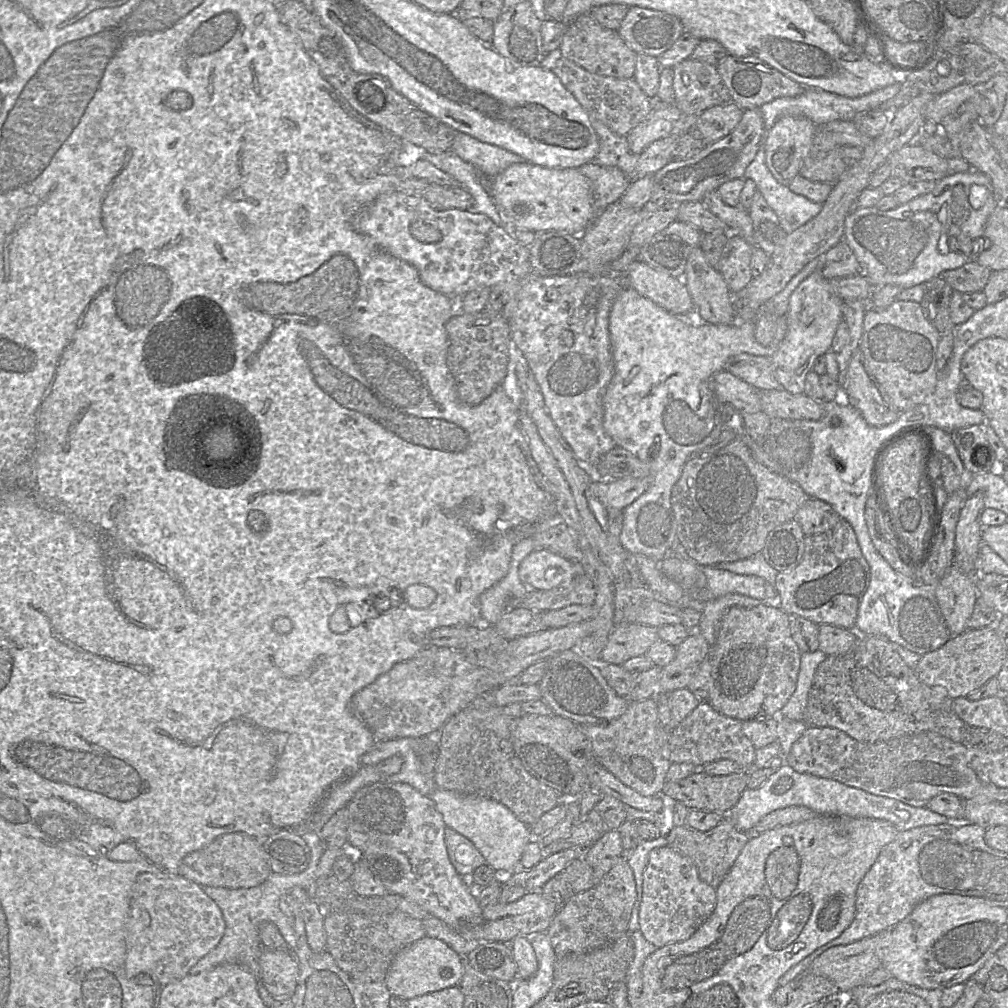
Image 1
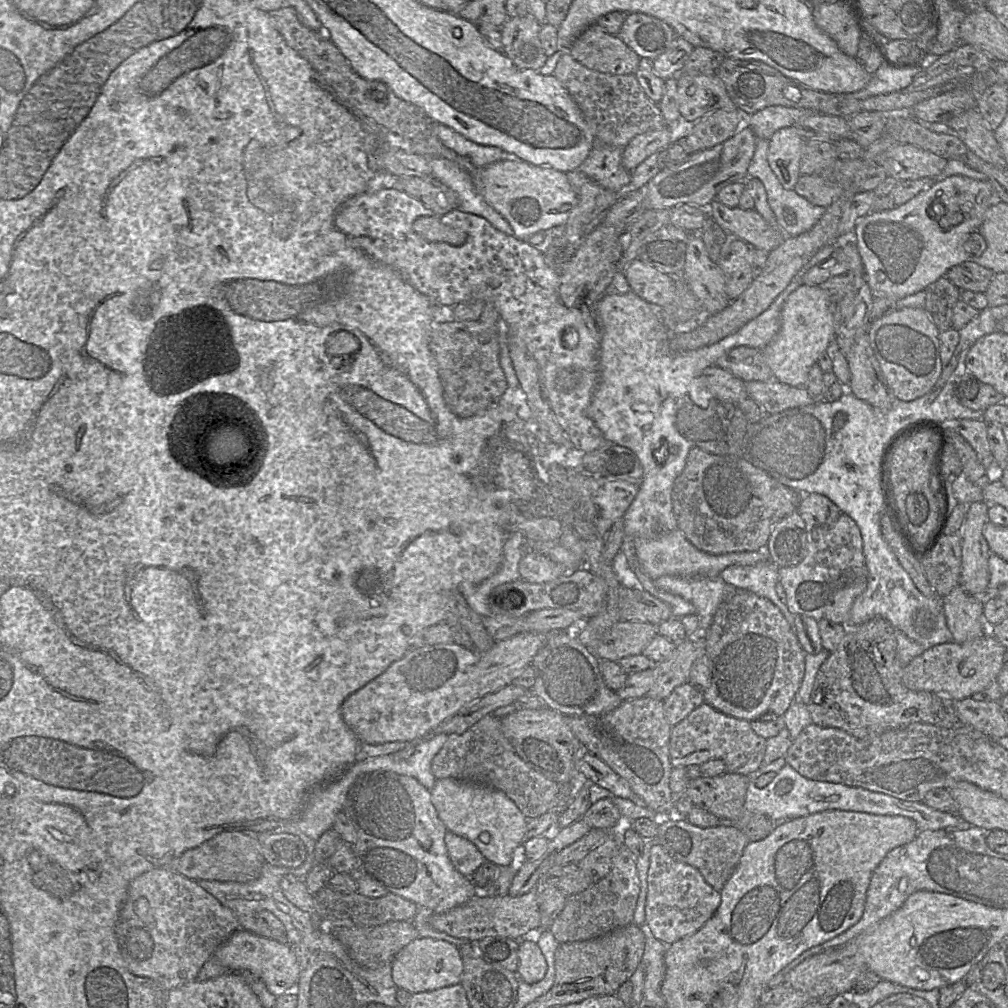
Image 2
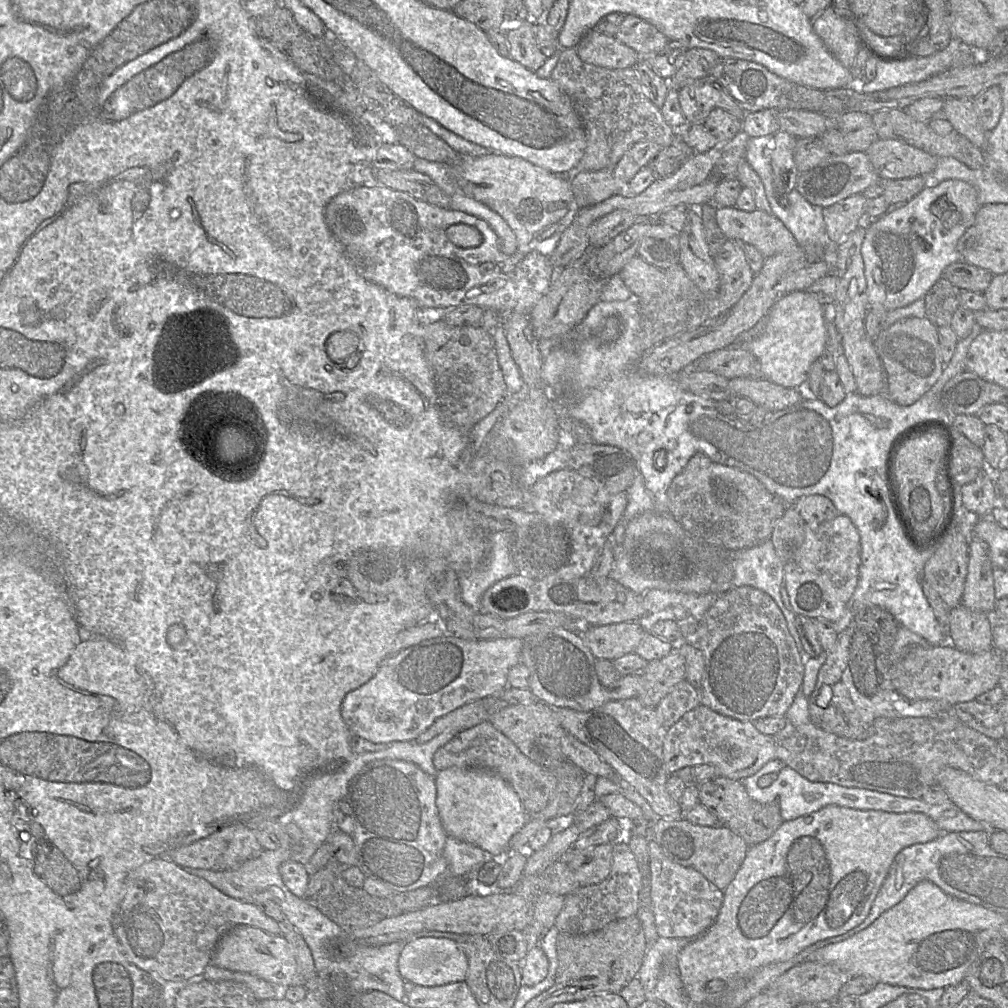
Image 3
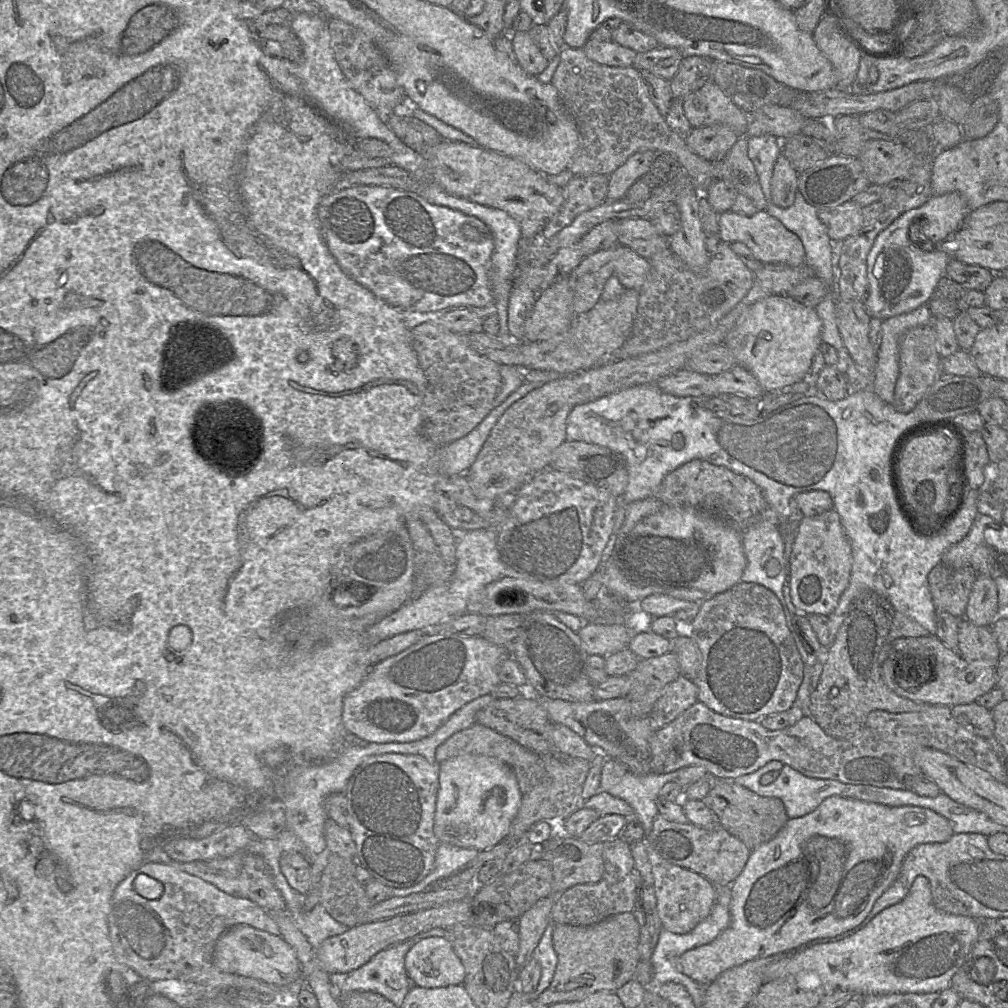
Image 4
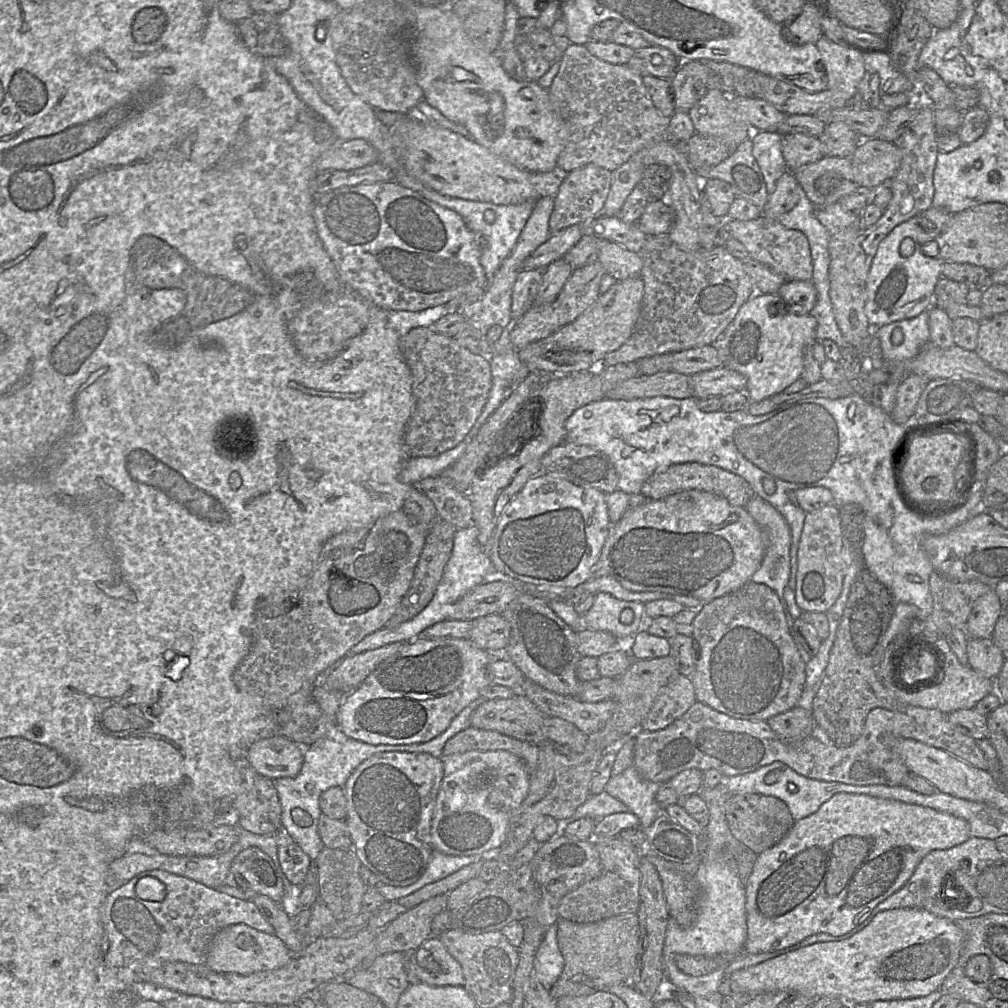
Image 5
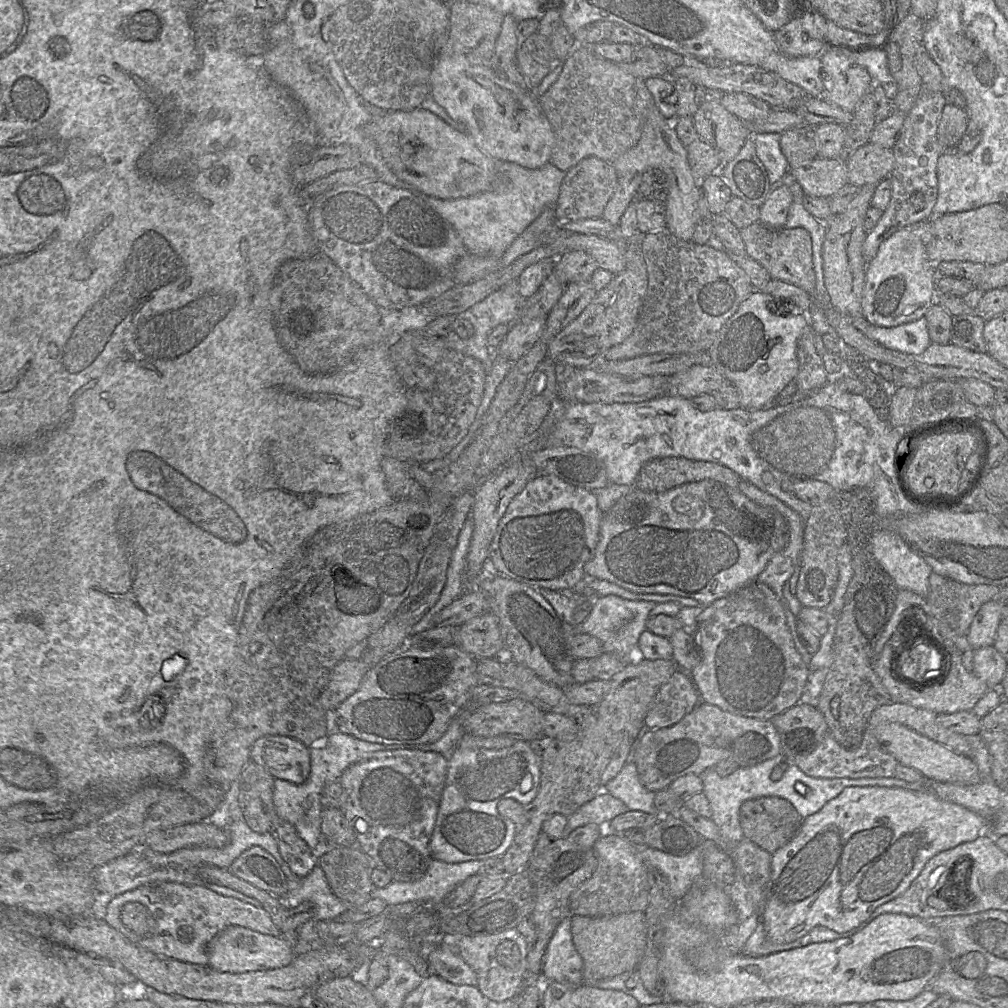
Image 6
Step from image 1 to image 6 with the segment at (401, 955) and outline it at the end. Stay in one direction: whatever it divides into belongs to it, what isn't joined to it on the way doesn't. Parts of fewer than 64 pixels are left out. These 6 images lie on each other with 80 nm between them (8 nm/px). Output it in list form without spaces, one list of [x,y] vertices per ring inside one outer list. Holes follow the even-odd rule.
[[[438,944],[426,959],[430,972],[454,984],[477,985],[474,970],[448,948]]]

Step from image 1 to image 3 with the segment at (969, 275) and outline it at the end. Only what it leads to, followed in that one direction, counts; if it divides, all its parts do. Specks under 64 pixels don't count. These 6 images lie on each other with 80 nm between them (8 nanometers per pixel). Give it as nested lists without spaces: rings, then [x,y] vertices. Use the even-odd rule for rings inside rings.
[[[960,260],[947,266],[943,276],[960,290],[984,293],[994,275],[986,269]]]

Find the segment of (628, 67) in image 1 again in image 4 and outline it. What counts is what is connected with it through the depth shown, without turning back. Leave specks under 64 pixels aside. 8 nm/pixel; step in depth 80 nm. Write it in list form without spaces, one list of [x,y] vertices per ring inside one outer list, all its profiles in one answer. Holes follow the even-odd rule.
[[[591,36],[582,47],[585,55],[592,61],[612,67],[630,67],[637,52],[613,40],[597,40]]]

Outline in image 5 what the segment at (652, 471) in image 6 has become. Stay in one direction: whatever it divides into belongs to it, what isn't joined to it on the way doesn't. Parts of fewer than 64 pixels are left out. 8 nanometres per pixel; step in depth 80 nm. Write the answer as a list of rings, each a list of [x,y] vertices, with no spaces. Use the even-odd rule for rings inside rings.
[[[697,462],[673,464],[667,470],[652,475],[642,486],[640,494],[648,499],[660,500],[685,490],[710,492],[725,498],[731,505],[745,507],[755,496],[749,483],[741,476],[715,465]]]

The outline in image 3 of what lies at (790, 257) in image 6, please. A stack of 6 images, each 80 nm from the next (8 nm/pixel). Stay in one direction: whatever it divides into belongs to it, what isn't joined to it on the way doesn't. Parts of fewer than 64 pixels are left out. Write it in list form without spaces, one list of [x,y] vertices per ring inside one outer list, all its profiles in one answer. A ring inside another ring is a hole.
[[[716,206],[716,220],[727,239],[751,244],[765,258],[798,246],[777,217],[759,209],[746,212],[735,206]]]

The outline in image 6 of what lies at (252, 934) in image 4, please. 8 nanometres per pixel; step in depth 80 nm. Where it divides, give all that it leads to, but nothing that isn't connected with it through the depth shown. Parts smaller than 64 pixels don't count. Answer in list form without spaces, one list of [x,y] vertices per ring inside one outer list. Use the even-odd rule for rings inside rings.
[[[231,925],[216,934],[207,946],[208,965],[219,972],[244,973],[289,965],[295,958],[289,938],[273,936],[250,928]]]

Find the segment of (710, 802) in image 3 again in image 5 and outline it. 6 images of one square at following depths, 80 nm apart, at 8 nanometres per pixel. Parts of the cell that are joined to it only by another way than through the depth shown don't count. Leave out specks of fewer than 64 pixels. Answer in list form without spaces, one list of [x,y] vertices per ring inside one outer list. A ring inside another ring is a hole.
[[[758,793],[736,794],[725,803],[725,816],[732,835],[756,854],[773,847],[789,832],[795,820],[784,801]]]

